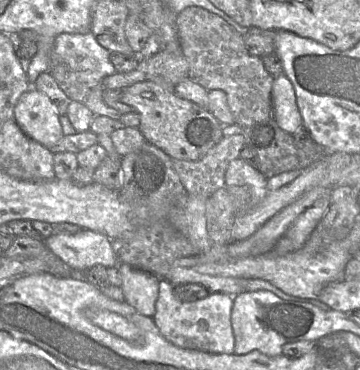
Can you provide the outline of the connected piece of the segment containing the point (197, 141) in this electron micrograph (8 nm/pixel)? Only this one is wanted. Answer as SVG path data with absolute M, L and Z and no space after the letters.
M142 81L122 89L122 101L140 115L139 129L147 142L163 150L172 159L197 161L212 149L223 137L222 124L207 109L177 96L173 88L155 81Z

